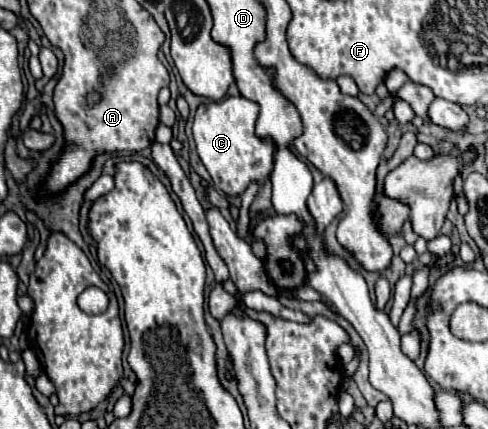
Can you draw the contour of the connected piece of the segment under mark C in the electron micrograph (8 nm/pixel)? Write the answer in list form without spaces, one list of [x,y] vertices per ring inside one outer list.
[[[228,96],[220,102],[208,102],[196,110],[192,130],[198,156],[212,176],[214,186],[226,196],[242,196],[252,182],[258,182],[262,186],[272,172],[274,148],[270,142],[262,142],[254,134],[256,118],[258,104],[242,96]]]

